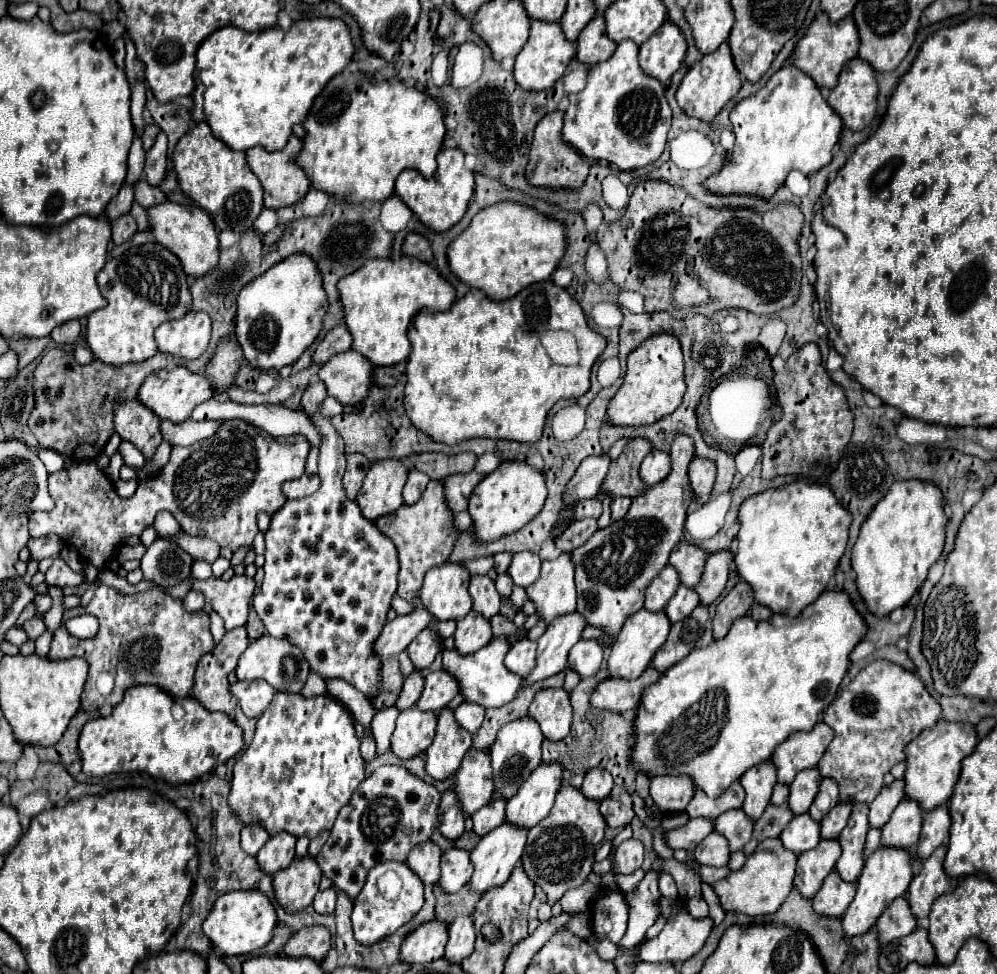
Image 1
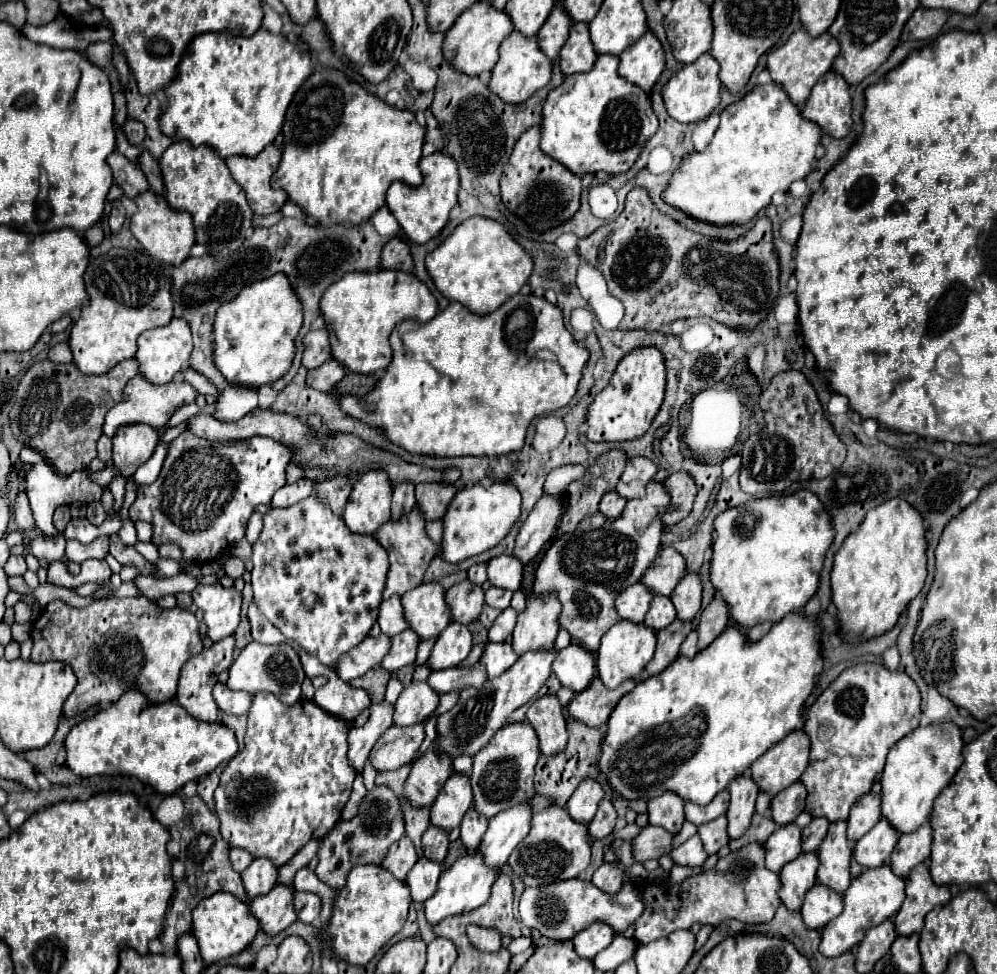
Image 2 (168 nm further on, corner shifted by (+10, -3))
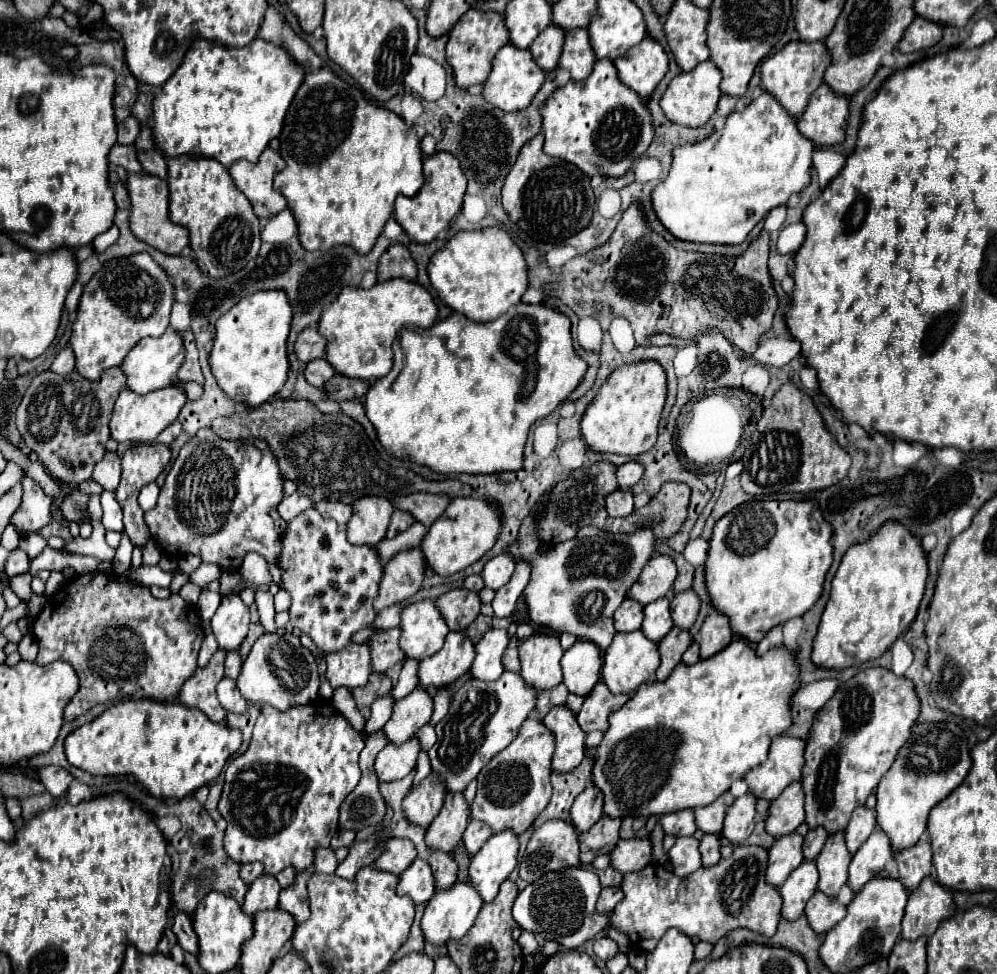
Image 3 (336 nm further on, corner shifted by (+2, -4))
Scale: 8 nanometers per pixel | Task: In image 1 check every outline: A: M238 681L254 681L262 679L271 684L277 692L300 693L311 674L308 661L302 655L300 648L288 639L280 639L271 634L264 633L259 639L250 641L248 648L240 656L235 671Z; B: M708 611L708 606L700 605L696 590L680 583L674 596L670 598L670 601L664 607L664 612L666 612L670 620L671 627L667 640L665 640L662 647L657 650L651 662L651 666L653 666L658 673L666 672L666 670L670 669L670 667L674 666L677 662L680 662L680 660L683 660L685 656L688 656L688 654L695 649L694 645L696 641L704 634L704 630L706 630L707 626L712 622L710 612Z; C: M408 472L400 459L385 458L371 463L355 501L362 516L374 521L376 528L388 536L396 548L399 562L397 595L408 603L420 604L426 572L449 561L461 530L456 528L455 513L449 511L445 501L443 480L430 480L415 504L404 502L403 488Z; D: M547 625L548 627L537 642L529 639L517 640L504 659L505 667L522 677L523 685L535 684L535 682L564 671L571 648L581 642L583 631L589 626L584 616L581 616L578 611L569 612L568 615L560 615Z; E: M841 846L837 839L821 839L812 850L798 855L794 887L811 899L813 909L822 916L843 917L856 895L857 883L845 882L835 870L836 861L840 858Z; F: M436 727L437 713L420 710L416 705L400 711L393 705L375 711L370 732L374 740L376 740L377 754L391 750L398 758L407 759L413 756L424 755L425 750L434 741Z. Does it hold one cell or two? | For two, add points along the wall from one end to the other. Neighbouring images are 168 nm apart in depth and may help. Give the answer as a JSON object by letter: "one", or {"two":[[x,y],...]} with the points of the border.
{"A":"one","B":{"two":[[699,606],[683,619],[671,623]]},"C":{"two":[[404,503],[394,511],[380,515],[374,521]]},"D":{"two":[[537,642],[535,666],[522,678]]},"E":{"two":[[834,868],[821,884],[810,898]]},"F":{"two":[[401,711],[395,719],[394,728],[391,733],[389,746],[391,749]]}}

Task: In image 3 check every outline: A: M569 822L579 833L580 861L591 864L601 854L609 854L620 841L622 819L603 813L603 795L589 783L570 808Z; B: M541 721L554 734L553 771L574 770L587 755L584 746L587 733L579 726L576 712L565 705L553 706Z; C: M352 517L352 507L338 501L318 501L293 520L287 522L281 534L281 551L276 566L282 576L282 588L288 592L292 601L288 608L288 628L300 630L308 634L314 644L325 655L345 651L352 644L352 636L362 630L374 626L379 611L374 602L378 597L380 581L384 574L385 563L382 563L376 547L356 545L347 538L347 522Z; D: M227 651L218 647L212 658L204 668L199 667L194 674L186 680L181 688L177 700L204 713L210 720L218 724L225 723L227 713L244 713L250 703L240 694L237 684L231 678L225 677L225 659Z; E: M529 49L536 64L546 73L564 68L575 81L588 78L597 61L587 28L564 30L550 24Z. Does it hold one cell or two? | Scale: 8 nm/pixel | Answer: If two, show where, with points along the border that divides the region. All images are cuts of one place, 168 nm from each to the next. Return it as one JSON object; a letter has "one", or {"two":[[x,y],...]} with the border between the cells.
{"A":{"two":[[603,813],[587,830],[579,833]]},"B":"one","C":{"two":[[315,506],[327,518],[346,525]]},"D":{"two":[[224,676],[217,683],[216,697],[226,713]]},"E":{"two":[[565,30],[557,64],[559,67]]}}

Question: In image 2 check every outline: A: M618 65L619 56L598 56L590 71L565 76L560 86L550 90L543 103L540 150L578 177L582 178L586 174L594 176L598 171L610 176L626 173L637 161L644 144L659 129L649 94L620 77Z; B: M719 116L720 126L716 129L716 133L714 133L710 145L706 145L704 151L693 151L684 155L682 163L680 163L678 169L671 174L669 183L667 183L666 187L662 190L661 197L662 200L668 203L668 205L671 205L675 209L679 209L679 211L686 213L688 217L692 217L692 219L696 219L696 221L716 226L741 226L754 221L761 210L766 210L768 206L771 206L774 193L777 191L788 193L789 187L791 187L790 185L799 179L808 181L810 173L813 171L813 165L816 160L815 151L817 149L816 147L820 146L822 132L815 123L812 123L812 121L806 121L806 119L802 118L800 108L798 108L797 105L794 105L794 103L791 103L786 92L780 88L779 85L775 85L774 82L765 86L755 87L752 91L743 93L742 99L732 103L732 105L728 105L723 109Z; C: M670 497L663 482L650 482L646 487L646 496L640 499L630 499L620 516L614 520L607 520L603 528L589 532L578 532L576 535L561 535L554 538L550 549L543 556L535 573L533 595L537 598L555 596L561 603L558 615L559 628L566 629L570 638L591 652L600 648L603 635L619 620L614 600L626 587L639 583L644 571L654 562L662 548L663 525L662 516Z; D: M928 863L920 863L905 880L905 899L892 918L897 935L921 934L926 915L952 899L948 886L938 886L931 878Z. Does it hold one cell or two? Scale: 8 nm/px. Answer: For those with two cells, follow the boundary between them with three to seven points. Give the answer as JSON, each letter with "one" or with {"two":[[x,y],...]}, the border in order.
{"A":"one","B":"one","C":"one","D":"one"}

